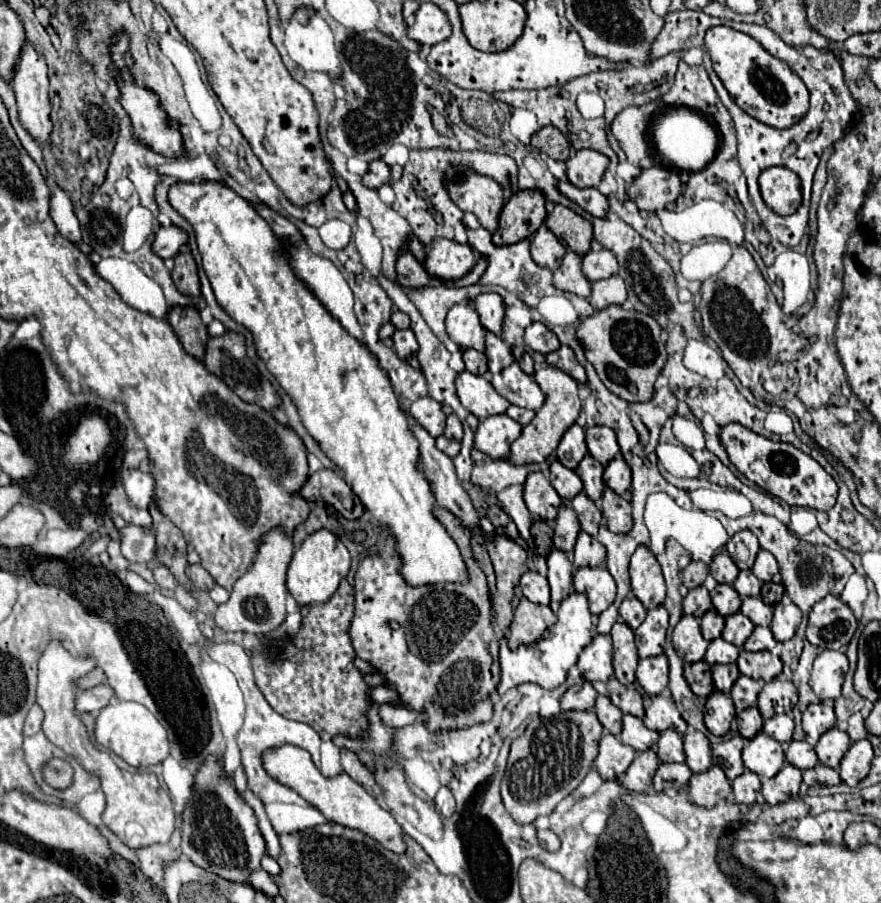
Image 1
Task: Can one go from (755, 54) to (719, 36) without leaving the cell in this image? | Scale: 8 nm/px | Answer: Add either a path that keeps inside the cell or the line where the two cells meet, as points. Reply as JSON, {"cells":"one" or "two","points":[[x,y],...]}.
{"cells":"one","points":[[728,44]]}

